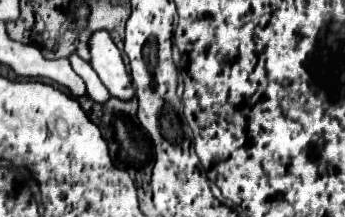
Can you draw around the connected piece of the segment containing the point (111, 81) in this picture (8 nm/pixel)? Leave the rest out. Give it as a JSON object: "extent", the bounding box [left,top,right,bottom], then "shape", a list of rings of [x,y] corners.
{"extent":[88,29,134,99],"shape":[[[104,29],[94,31],[88,39],[88,51],[90,51],[90,65],[92,69],[96,69],[100,81],[106,85],[110,95],[118,99],[132,99],[134,87],[130,83],[122,55],[116,43],[112,41],[110,33]]]}

